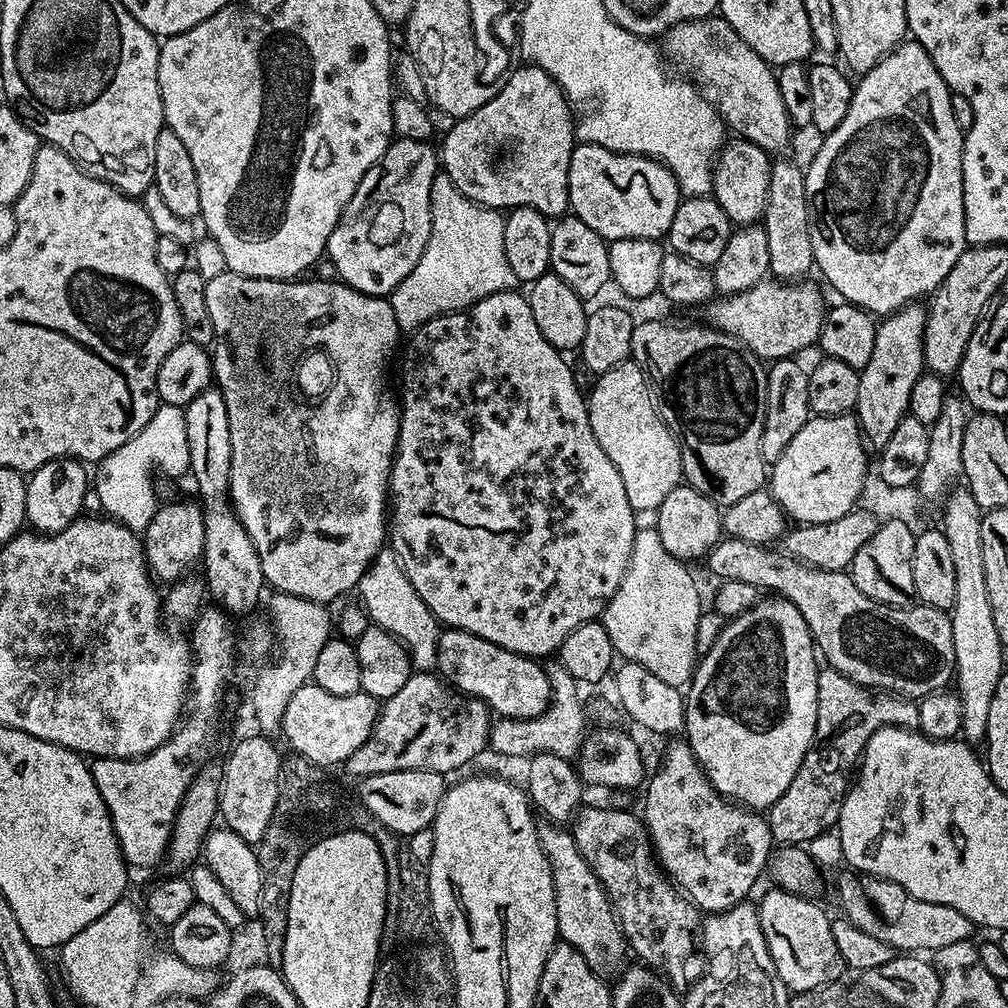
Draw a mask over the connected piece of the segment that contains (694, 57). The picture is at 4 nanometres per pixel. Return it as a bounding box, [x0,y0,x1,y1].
[662,14,794,154]

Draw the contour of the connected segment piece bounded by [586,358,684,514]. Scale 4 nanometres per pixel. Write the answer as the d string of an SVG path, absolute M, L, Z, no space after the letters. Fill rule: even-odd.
M629 358L595 377L592 393L587 393L590 430L598 438L598 446L606 450L606 458L614 462L614 470L626 486L626 498L637 514L655 513L666 502L670 490L681 487L684 467L680 443L660 417L653 389L645 369Z

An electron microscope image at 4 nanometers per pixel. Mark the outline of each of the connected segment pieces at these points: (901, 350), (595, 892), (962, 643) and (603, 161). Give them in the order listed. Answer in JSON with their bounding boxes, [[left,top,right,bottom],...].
[[854,302,927,449],[536,822,630,982],[942,486,1006,746],[568,143,682,242]]

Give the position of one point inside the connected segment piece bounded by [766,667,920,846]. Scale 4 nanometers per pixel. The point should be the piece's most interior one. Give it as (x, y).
(849, 714)

